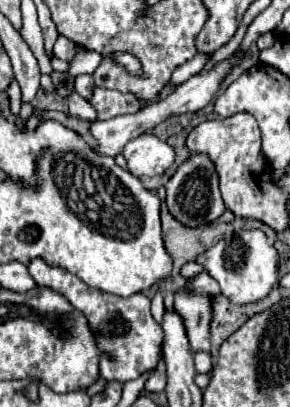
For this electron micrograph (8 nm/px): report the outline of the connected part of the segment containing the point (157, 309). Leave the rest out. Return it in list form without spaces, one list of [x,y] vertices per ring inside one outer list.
[[[158,291],[154,295],[151,301],[151,313],[156,322],[161,324],[165,313],[165,308],[164,308],[164,298],[160,291]]]

